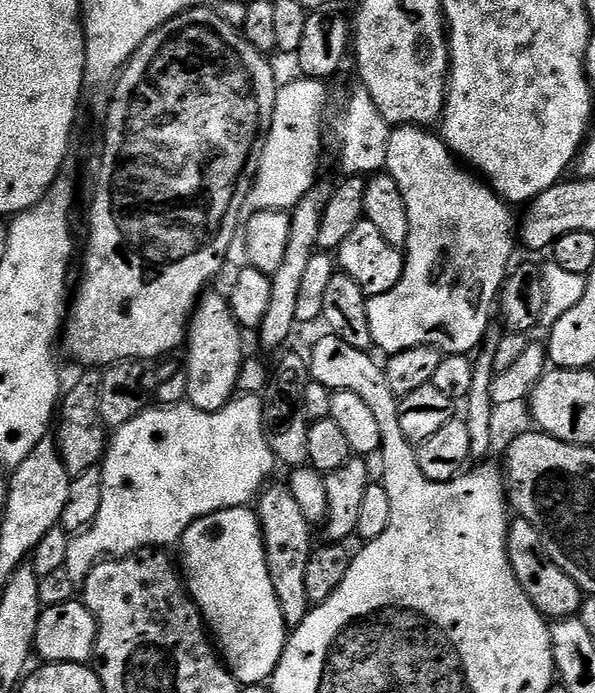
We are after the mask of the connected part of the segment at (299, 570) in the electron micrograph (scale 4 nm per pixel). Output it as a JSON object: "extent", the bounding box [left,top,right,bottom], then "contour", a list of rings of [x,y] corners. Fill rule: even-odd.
{"extent":[254,483,314,629],"contour":[[[269,483],[261,491],[255,501],[254,511],[260,519],[260,529],[264,535],[270,582],[274,582],[274,594],[278,594],[278,606],[284,615],[284,623],[289,629],[293,629],[307,618],[310,611],[305,579],[306,566],[314,551],[314,543],[312,544],[314,528],[306,522],[306,514],[302,514],[287,483],[276,483]]]}

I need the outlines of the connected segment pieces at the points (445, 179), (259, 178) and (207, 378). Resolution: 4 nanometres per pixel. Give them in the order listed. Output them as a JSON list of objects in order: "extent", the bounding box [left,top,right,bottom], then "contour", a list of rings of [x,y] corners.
[{"extent":[368,126,513,356],"contour":[[[396,126],[389,131],[388,149],[386,150],[386,171],[388,175],[394,178],[394,182],[398,182],[398,190],[402,190],[402,198],[406,202],[406,214],[410,218],[410,234],[408,235],[408,243],[406,245],[404,273],[398,282],[398,286],[394,286],[394,290],[390,290],[386,294],[378,294],[369,299],[368,317],[370,318],[372,343],[377,349],[380,347],[382,351],[386,352],[385,354],[410,350],[412,347],[436,348],[444,356],[468,356],[475,353],[489,335],[488,323],[494,320],[494,305],[497,303],[500,290],[504,286],[504,278],[508,275],[510,265],[513,263],[513,209],[505,201],[501,200],[500,195],[493,192],[483,179],[477,178],[467,167],[461,166],[458,163],[457,157],[453,156],[450,149],[444,144],[443,139],[435,131],[429,130],[424,126]]]},{"extent":[244,79,329,213],"contour":[[[299,79],[277,87],[270,134],[260,155],[252,189],[244,203],[245,213],[291,209],[302,202],[302,198],[306,198],[309,190],[318,183],[320,131],[324,128],[324,111],[328,108],[329,85],[323,80]]]},{"extent":[187,291,246,412],"contour":[[[205,291],[200,297],[196,311],[188,321],[188,398],[187,403],[198,410],[217,412],[227,406],[228,401],[237,395],[236,379],[240,376],[240,365],[246,359],[244,340],[240,323],[234,318],[232,307],[223,295]]]}]

